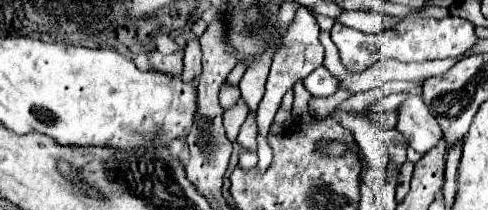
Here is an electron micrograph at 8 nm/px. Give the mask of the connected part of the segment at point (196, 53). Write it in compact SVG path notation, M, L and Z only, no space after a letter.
M197 40L185 42L185 68L183 74L191 80L195 74L201 74L201 46Z

